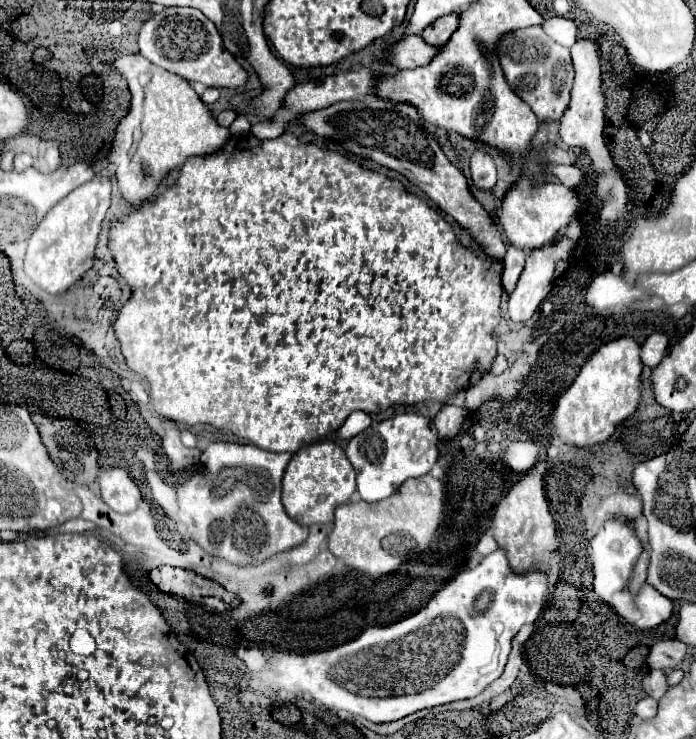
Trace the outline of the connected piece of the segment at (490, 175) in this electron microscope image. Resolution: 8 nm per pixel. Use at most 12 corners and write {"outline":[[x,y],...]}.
{"outline":[[482,150],[470,158],[470,180],[480,190],[496,184],[494,162]]}

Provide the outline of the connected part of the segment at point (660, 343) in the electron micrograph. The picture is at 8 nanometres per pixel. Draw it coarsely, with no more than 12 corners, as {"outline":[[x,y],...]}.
{"outline":[[652,334],[642,346],[642,364],[656,368],[666,354],[664,334]]}

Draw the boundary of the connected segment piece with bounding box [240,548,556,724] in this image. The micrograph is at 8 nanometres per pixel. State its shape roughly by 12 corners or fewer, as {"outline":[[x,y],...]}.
{"outline":[[502,548],[426,608],[270,660],[286,688],[394,722],[478,696],[556,590]]}

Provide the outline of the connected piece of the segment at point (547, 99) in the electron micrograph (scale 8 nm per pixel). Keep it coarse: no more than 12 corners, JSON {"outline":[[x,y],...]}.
{"outline":[[540,26],[504,34],[508,86],[558,122],[574,84],[570,50]]}

